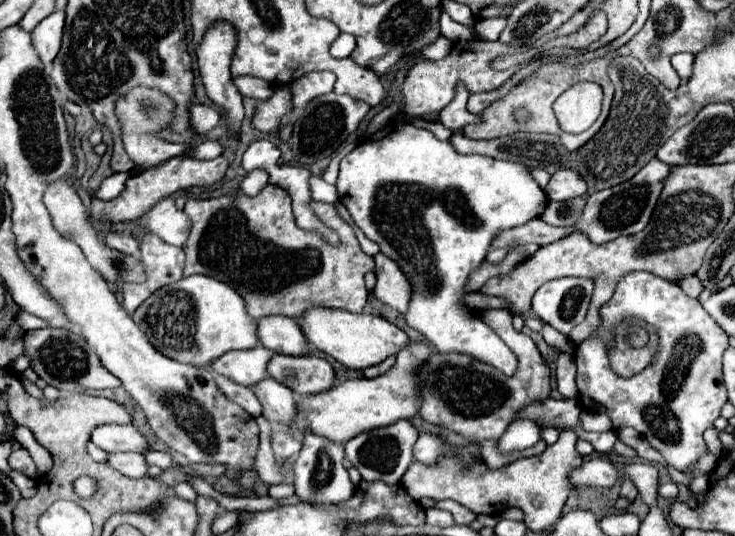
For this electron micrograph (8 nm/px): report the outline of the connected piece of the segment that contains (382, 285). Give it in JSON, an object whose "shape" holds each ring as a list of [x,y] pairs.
{"shape":[[[381,252],[373,256],[375,258],[375,274],[377,274],[377,284],[373,294],[395,308],[397,312],[407,312],[409,302],[411,302],[411,282],[407,276],[403,276],[401,268],[393,264],[389,256],[383,256]]]}

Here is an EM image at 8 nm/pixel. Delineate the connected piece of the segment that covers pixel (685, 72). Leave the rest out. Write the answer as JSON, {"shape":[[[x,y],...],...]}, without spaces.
{"shape":[[[675,54],[671,56],[671,64],[675,72],[679,74],[681,80],[687,80],[691,76],[691,66],[693,66],[693,54]]]}

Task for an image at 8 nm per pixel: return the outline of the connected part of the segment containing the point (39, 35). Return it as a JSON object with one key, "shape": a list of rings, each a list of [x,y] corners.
{"shape":[[[53,12],[41,24],[33,30],[33,44],[39,60],[43,64],[51,64],[61,48],[61,36],[63,36],[63,24],[65,24],[65,12]]]}

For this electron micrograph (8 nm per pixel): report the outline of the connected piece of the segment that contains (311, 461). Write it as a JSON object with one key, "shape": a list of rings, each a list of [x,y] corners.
{"shape":[[[305,432],[303,436],[303,448],[293,464],[293,484],[295,484],[295,496],[301,502],[307,504],[341,504],[349,500],[355,492],[355,486],[349,480],[349,474],[343,466],[343,446],[329,442],[325,438],[313,436]]]}

